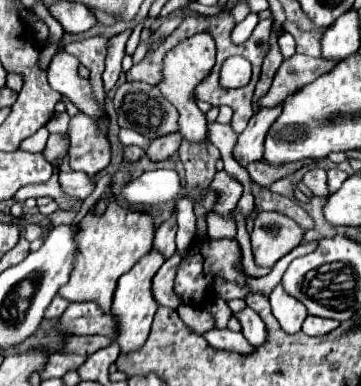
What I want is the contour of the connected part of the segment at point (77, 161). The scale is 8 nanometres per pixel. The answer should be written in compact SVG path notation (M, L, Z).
M84 113L70 119L70 169L94 177L110 163L108 137L98 133L98 123Z

